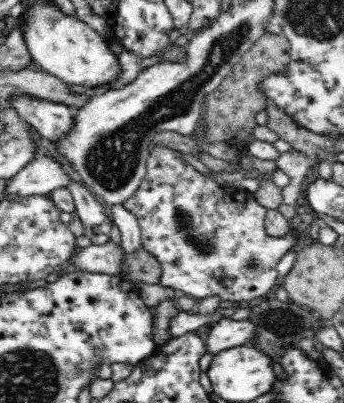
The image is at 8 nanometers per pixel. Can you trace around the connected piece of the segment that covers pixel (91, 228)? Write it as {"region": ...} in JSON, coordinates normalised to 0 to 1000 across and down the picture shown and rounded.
{"region":[[[241,457],[201,459],[203,481],[221,509],[221,533],[241,558],[244,583],[265,588],[294,556],[314,551],[311,511],[273,486]]]}

